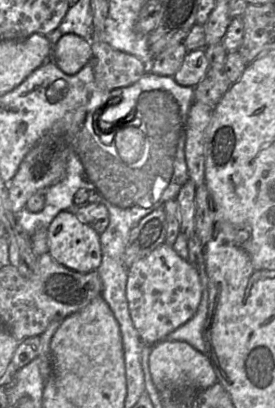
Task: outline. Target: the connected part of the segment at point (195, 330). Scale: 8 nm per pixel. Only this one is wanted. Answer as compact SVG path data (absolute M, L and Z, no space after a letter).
M205 263L201 265L198 273L201 284L201 300L196 313L185 324L171 332L164 340L184 341L199 352L207 354L206 342L204 341L204 325L208 315L209 296Z

